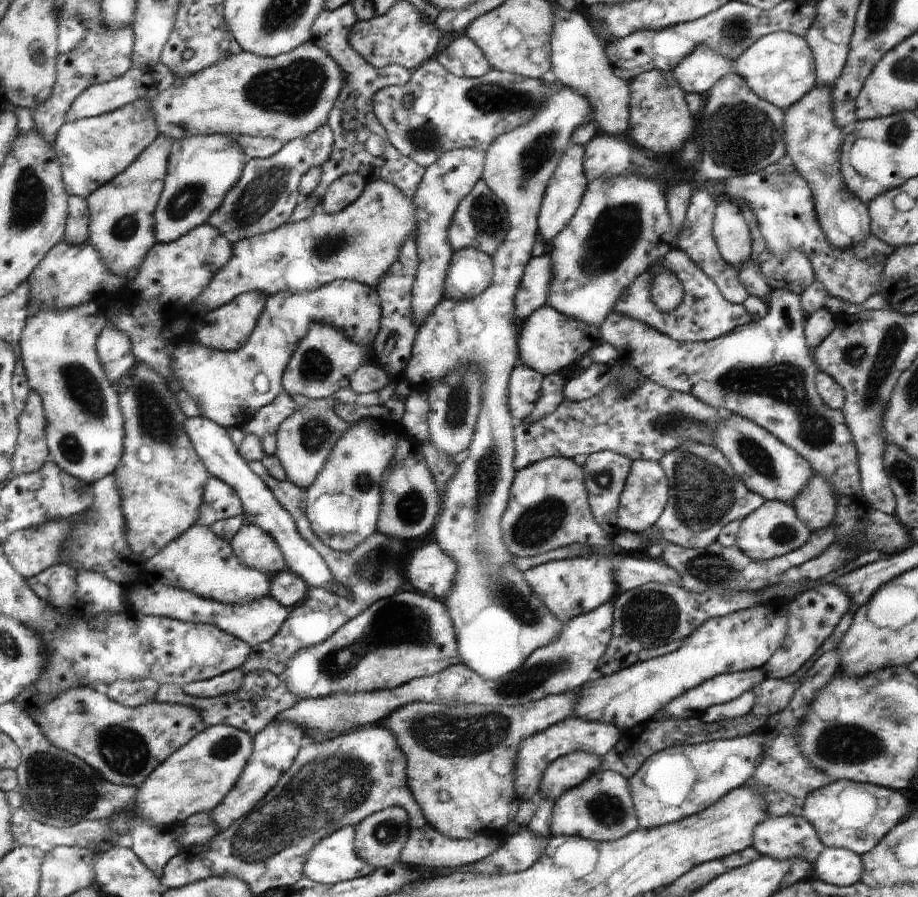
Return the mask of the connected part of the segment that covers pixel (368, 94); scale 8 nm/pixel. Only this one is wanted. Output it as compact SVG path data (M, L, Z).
M352 1L336 8L336 10L323 9L322 13L313 22L311 43L317 43L325 49L326 54L333 58L345 74L345 85L337 98L333 110L330 110L327 125L333 129L333 152L328 161L322 165L322 180L310 193L309 197L301 199L294 209L290 222L306 220L316 210L328 190L328 186L342 178L344 174L358 173L367 181L384 180L393 183L414 198L420 188L421 181L426 173L425 167L419 166L413 159L400 154L388 140L386 129L380 124L373 111L373 96L386 86L406 84L410 81L410 71L403 66L392 64L378 68L366 62L361 54L349 43L351 29L357 24L357 13Z

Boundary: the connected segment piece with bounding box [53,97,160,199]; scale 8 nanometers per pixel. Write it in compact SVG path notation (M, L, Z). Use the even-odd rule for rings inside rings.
M148 97L137 98L121 109L97 117L65 122L53 142L53 149L61 165L68 195L85 199L94 190L124 173L158 136L155 112L151 109Z

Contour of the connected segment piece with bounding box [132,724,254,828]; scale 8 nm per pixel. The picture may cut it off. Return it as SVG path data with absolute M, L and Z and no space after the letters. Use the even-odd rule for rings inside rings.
M230 725L207 726L192 741L181 746L139 788L132 816L176 828L196 813L210 813L242 778L254 749L254 737Z

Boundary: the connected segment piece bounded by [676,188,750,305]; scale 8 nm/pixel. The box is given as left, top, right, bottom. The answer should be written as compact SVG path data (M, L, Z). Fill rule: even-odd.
M706 188L697 189L691 193L691 199L687 208L686 218L683 227L679 230L676 248L683 250L693 263L715 282L717 289L722 296L732 304L742 305L750 294L739 279L739 272L732 265L727 263L719 250L716 239L713 237L713 225L716 218L718 199L710 195Z

